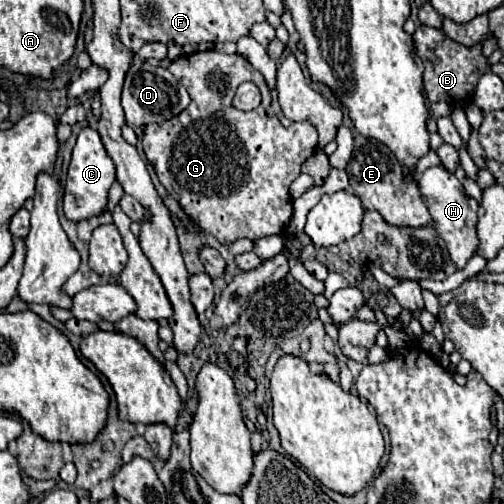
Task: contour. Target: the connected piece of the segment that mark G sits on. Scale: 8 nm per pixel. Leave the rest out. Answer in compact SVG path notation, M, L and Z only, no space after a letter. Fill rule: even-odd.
M211 49L211 51L197 51L197 53L193 53L193 55L183 55L183 57L179 57L177 61L173 61L173 63L169 65L169 71L171 71L173 77L175 77L177 81L181 81L181 85L187 89L187 93L189 93L189 97L191 97L191 103L187 105L187 109L183 109L183 113L175 115L171 121L165 121L165 123L161 123L161 125L159 125L159 123L151 123L151 125L145 127L143 151L145 151L147 161L155 167L155 173L157 173L161 185L167 189L167 193L183 207L183 211L185 211L201 229L209 231L209 233L211 233L213 237L217 237L223 245L229 245L229 243L233 243L233 241L237 241L237 239L243 239L243 237L247 237L247 239L251 239L251 241L257 241L257 239L267 237L267 235L281 235L281 233L285 233L287 227L289 227L289 223L291 223L291 217L293 217L293 203L291 203L291 195L289 195L289 185L291 185L293 179L301 173L301 165L305 163L305 159L309 159L309 157L315 153L315 149L317 149L317 129L315 129L311 123L307 123L307 121L303 121L303 123L293 123L291 127L283 127L281 121L279 121L275 115L267 115L267 107L271 105L271 91L269 91L269 87L267 87L267 83L265 83L265 79L263 79L263 75L261 75L259 71L255 71L255 69L251 67L251 63L245 61L241 55L225 55L225 53L219 53L219 51L215 51L215 49ZM243 81L253 81L253 83L257 83L257 87L261 89L261 95L263 95L261 105L259 105L255 111L251 111L251 113L237 113L237 109L233 107L233 95L235 95L235 91L237 91L237 85L243 83Z

